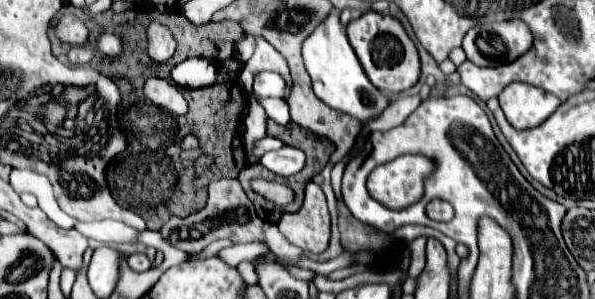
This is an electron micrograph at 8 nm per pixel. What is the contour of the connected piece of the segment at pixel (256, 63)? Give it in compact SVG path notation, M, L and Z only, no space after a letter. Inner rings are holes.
M262 37L256 39L258 41L258 47L256 47L256 53L252 55L252 59L247 61L242 71L238 76L239 85L245 90L245 92L250 92L252 90L254 77L260 73L260 71L276 71L280 73L282 77L284 75L290 75L288 71L288 65L284 61L284 57L280 57L280 53L276 53L276 49L266 43Z

